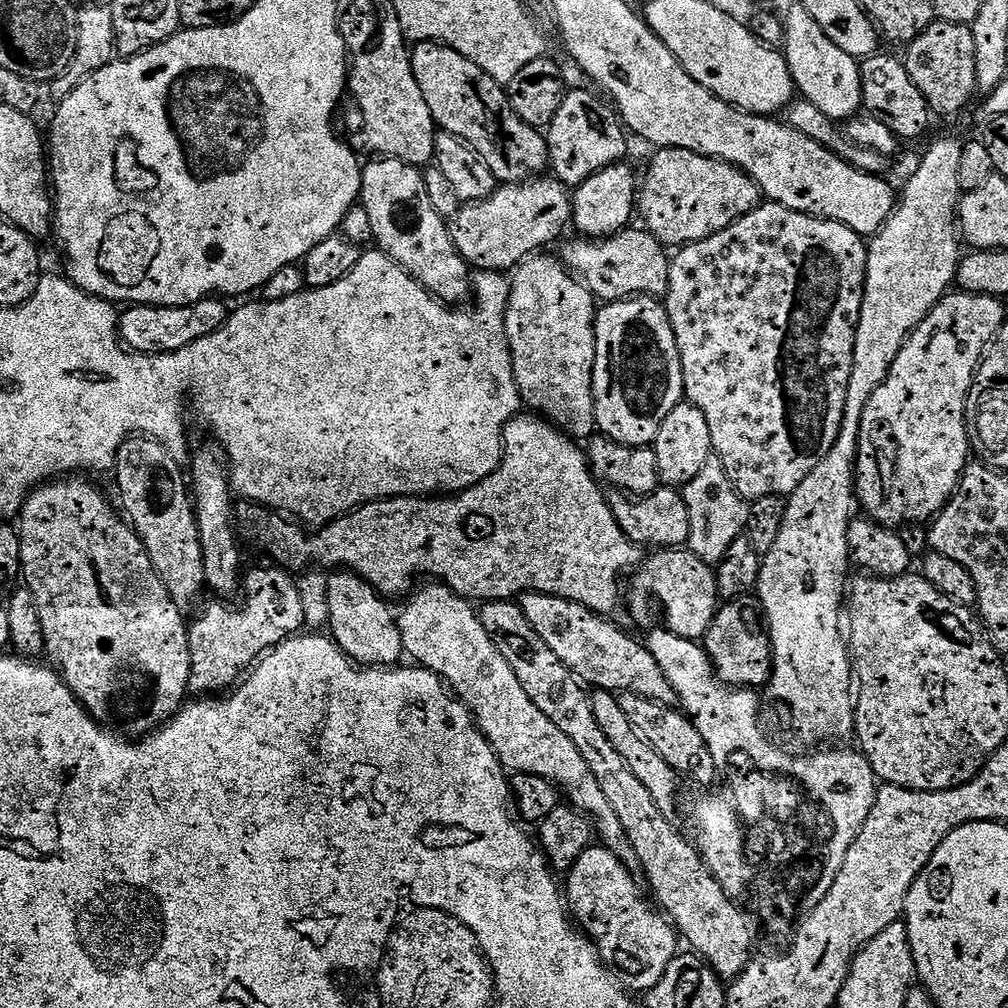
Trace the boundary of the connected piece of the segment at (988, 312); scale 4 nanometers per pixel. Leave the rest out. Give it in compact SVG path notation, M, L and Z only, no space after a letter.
M957 291L949 294L937 304L935 310L913 330L912 335L904 344L904 348L898 354L898 358L892 363L892 368L888 371L878 390L868 399L868 404L864 408L864 413L860 419L860 448L856 452L856 500L864 507L863 515L867 519L874 520L885 528L893 530L899 529L899 524L920 524L931 521L937 514L943 512L949 501L957 495L962 483L960 475L964 472L964 467L968 464L968 452L970 456L970 441L968 439L968 395L976 382L978 369L986 355L991 349L995 339L1006 326L1004 320L1003 299L994 296L974 296L970 292Z

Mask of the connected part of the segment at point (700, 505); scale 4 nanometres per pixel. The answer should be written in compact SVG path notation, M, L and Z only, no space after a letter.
M716 458L708 461L702 474L698 474L698 478L683 485L682 495L692 519L692 530L687 547L707 564L719 565L733 542L741 539L749 527L749 501L736 493L736 487L730 482L723 464Z

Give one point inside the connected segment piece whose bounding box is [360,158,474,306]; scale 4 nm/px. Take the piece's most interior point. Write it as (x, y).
(407, 229)

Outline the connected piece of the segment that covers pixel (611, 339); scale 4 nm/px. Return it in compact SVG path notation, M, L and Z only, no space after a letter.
M634 296L626 300L613 300L605 303L596 315L596 369L592 372L592 393L596 399L596 427L614 442L625 444L631 448L643 448L655 441L658 430L662 430L662 422L685 399L684 375L682 362L678 354L678 342L674 338L674 326L670 326L668 309L659 299L650 296Z

